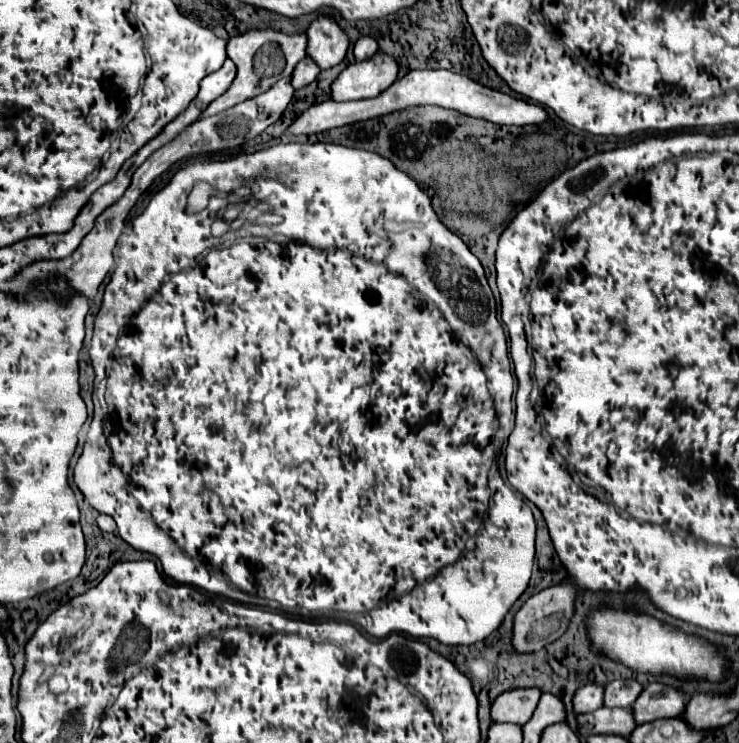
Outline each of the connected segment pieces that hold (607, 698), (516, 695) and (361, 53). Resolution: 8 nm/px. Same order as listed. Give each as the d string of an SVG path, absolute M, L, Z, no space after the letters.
M615 680L605 686L603 706L607 708L629 708L637 696L641 694L643 686L637 680Z
M515 688L515 690L503 692L491 704L491 720L523 726L533 716L539 696L541 696L539 688Z
M371 36L359 38L359 40L355 42L355 46L353 46L353 54L355 54L355 60L357 60L357 62L369 60L375 52L377 52L377 42L375 42L375 38L371 38Z

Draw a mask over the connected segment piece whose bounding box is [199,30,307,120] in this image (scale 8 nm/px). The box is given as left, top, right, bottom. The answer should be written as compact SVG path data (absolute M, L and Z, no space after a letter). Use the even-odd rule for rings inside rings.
M249 30L241 36L231 38L227 42L227 56L235 62L237 76L235 76L233 84L217 100L213 100L213 104L209 104L209 108L205 112L201 112L199 120L221 114L221 112L237 106L239 102L251 100L251 98L267 92L277 80L291 76L295 64L305 58L305 46L307 46L305 34L287 36L277 30ZM279 56L281 56L281 62L279 62Z

